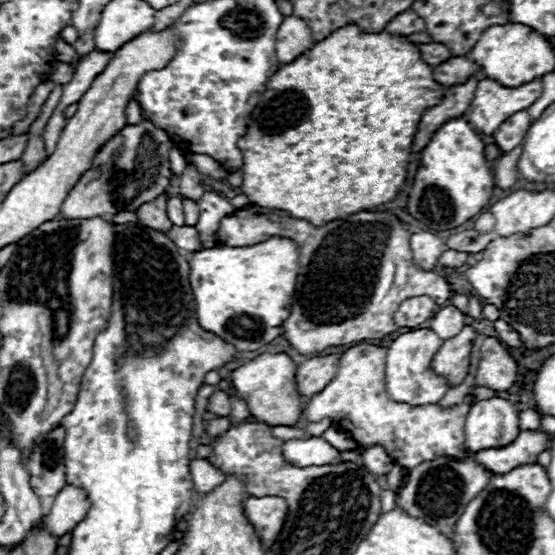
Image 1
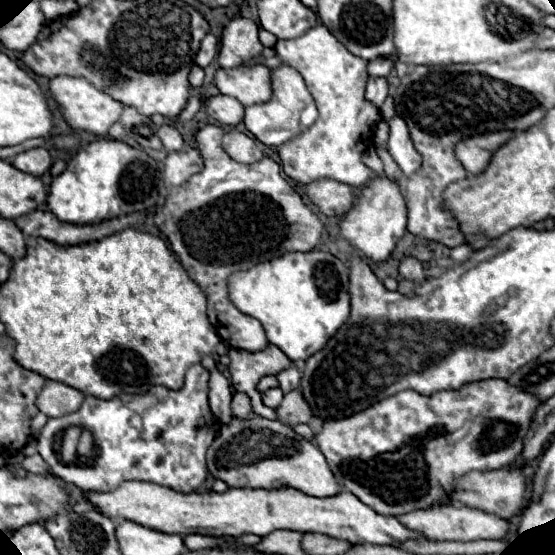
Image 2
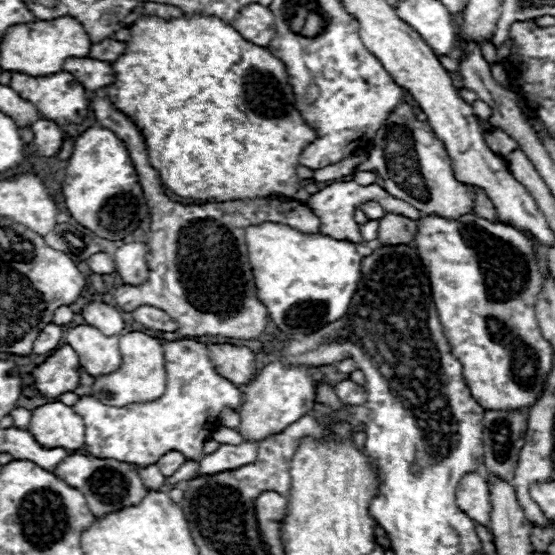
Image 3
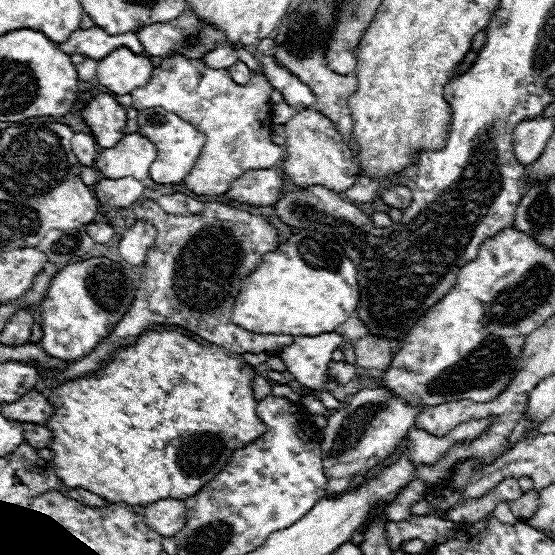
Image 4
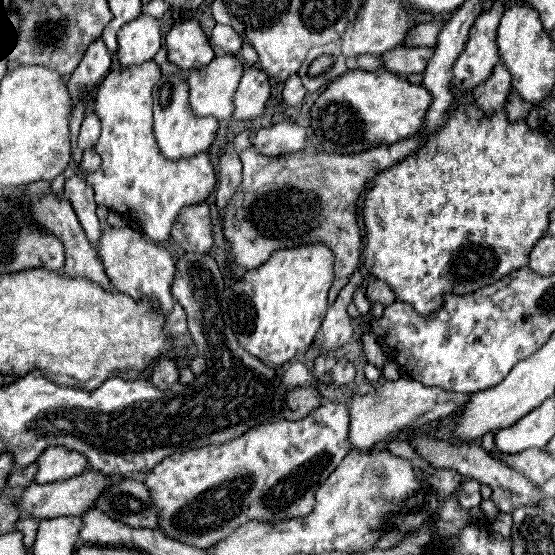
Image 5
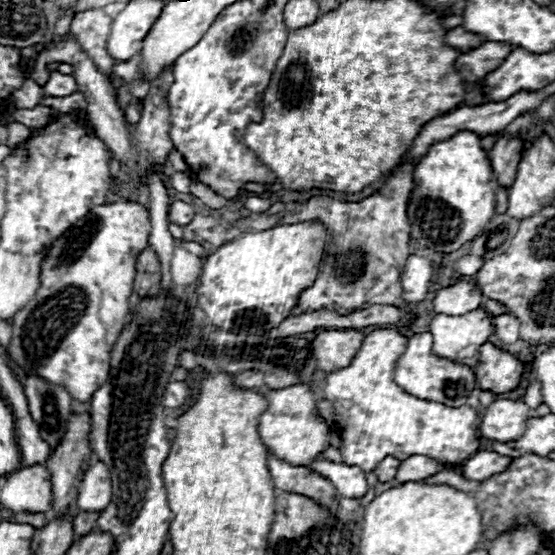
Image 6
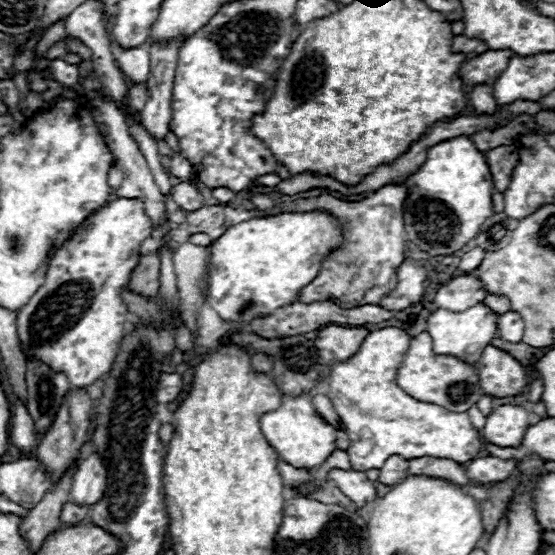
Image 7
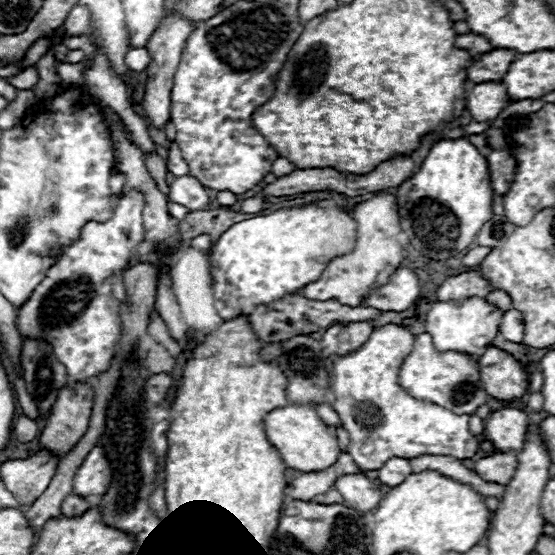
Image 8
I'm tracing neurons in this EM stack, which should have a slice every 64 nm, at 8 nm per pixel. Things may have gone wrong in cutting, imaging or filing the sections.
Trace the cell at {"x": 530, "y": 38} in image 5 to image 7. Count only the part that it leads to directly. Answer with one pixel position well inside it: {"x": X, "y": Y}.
{"x": 499, "y": 17}

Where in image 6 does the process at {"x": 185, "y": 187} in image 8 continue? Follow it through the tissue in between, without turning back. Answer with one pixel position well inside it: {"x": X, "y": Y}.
{"x": 181, "y": 213}

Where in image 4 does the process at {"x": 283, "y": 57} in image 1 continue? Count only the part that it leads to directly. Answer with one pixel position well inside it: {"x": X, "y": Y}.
{"x": 166, "y": 516}

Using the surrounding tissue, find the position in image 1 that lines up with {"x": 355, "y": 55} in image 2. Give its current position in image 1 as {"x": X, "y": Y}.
{"x": 419, "y": 464}

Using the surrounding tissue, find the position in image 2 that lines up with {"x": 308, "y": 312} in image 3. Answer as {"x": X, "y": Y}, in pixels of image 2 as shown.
{"x": 324, "y": 285}

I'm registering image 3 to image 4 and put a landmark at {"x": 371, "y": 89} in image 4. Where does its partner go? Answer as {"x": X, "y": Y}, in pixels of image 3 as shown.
{"x": 302, "y": 485}

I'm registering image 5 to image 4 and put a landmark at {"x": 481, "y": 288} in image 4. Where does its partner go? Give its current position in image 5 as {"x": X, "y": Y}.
{"x": 210, "y": 473}

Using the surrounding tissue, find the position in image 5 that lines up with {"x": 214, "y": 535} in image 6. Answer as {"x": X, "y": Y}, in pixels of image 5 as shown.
{"x": 14, "y": 327}

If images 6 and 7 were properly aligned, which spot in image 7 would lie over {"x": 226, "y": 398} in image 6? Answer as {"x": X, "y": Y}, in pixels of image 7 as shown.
{"x": 230, "y": 392}

